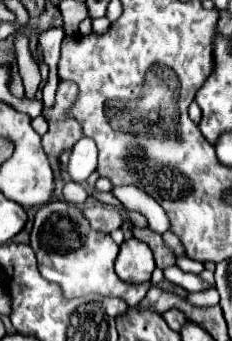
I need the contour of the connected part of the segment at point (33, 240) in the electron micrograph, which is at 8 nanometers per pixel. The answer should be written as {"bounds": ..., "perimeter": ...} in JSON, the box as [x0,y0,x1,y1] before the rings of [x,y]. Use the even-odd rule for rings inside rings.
{"bounds":[30,200,152,306],"perimeter":[[[50,200],[50,204],[42,204],[38,208],[32,236],[30,236],[30,246],[36,252],[40,274],[46,280],[58,284],[66,300],[80,298],[86,294],[100,294],[100,296],[120,298],[128,306],[136,306],[146,296],[148,288],[152,286],[151,282],[134,286],[134,284],[122,282],[116,276],[114,260],[116,260],[118,246],[114,244],[110,234],[92,230],[82,210],[70,202]]]}

